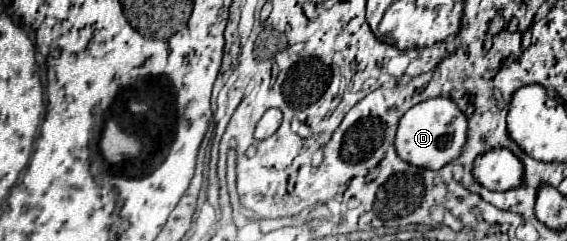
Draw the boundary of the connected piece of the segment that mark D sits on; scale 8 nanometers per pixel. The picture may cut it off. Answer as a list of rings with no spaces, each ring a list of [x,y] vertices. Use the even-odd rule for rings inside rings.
[[[434,97],[426,99],[412,109],[408,109],[398,123],[394,147],[402,161],[424,167],[424,169],[442,169],[446,163],[456,159],[462,153],[462,147],[466,143],[466,117],[456,107],[452,99],[446,97]],[[446,139],[450,139],[450,145],[446,147]]]

